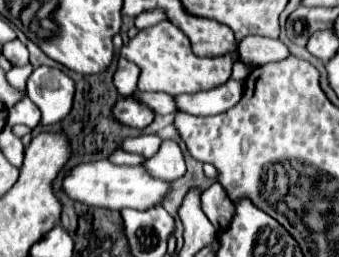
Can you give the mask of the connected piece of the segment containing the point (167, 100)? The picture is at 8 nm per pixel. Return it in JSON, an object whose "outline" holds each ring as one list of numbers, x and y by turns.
{"outline":[[137,91,133,93,137,95,137,99,141,99,141,103,145,103,147,107,153,107,153,113,175,113,175,105,173,105,173,97,167,93,145,93,145,91]]}

